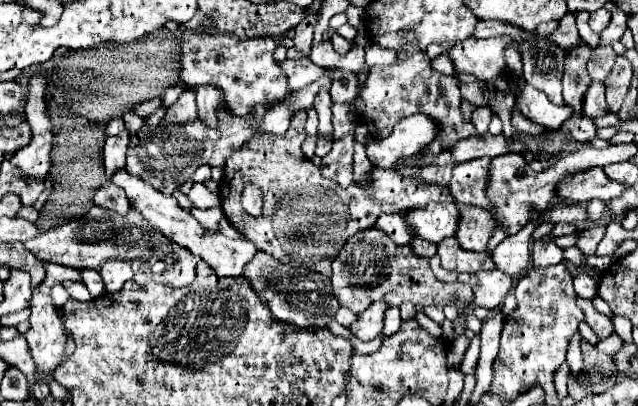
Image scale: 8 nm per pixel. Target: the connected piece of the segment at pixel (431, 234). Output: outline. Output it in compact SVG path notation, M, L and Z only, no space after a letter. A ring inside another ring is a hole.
M431 203L425 209L407 211L405 217L419 237L439 243L445 237L455 237L459 207L455 203Z

